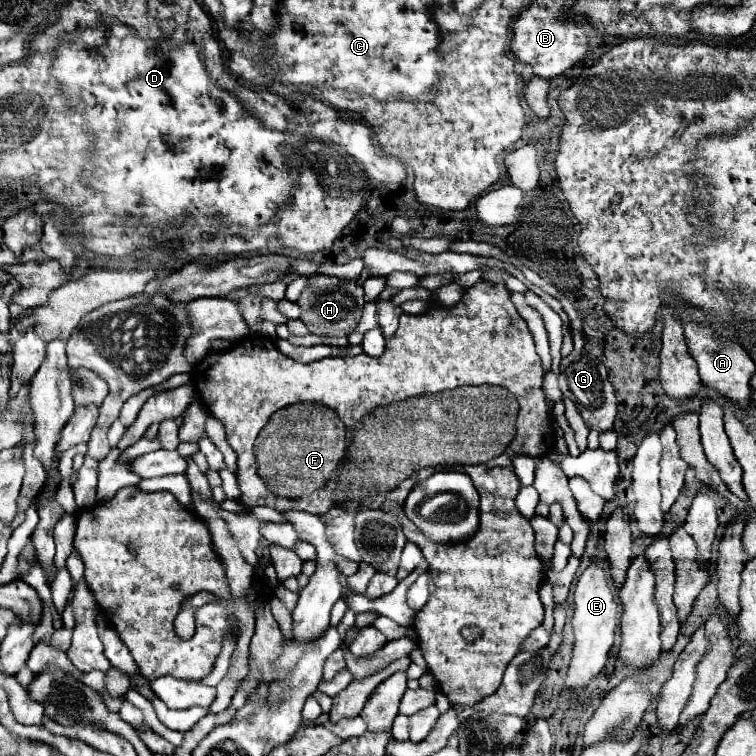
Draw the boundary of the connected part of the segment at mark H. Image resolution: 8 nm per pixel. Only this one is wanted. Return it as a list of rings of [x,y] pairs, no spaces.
[[[314,275],[310,285],[302,291],[300,299],[296,301],[302,307],[302,321],[308,325],[310,333],[314,335],[330,335],[330,337],[348,337],[356,331],[358,321],[362,317],[364,307],[364,291],[354,281]]]

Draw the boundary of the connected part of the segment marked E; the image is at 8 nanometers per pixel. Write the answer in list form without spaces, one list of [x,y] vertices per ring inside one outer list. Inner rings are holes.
[[[611,568],[608,573],[606,569],[586,569],[576,583],[576,591],[574,591],[576,609],[572,619],[576,641],[574,641],[574,653],[572,653],[572,661],[570,661],[570,669],[566,677],[568,689],[586,687],[588,681],[602,671],[608,651],[614,643],[614,633],[616,633],[618,617],[620,617],[620,605],[612,584],[611,573]]]

